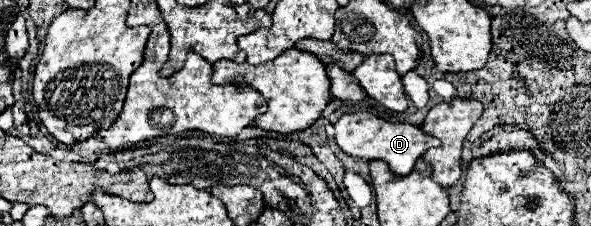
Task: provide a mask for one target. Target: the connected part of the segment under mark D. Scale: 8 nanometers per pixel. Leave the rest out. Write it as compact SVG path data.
M355 112L355 114L343 114L337 124L335 124L335 142L337 146L353 156L353 158L361 158L361 160L383 160L389 164L391 172L395 172L395 176L403 176L407 172L411 172L415 160L431 146L439 146L437 138L427 136L421 128L413 126L413 124L393 124L387 120L377 118L371 112Z

